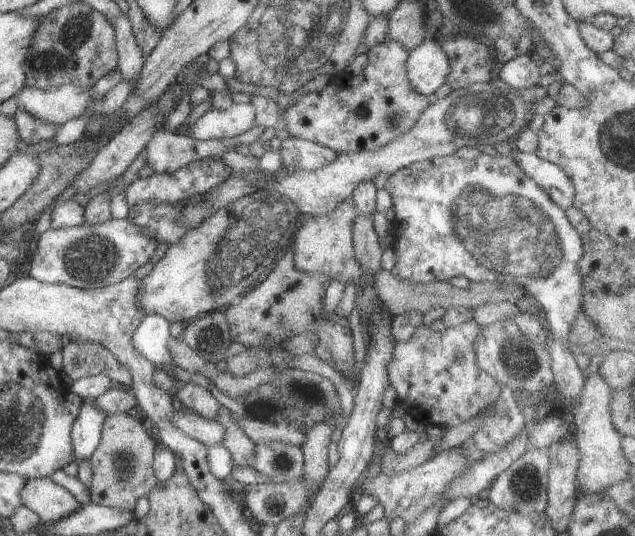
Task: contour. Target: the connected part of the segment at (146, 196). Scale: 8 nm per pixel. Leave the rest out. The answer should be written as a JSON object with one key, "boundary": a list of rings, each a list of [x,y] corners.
{"boundary":[[[220,156],[208,157],[203,160],[192,160],[190,164],[184,164],[180,168],[171,171],[169,174],[152,173],[146,178],[137,178],[123,189],[124,200],[129,207],[142,202],[162,202],[162,204],[172,204],[178,200],[186,199],[198,194],[203,194],[217,187],[224,179],[228,178],[233,170],[224,165]]]}

